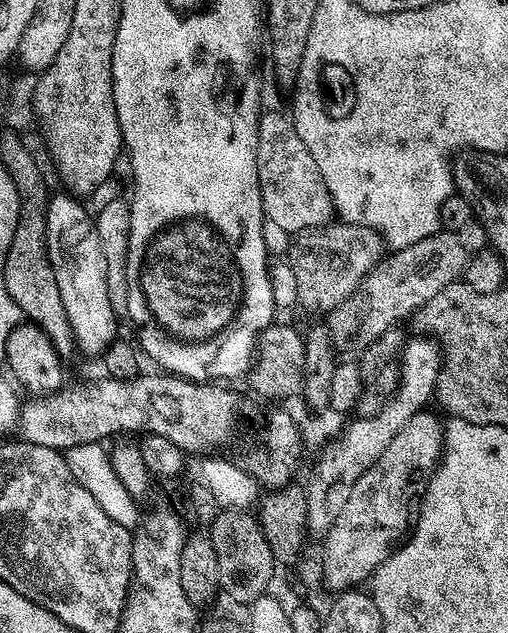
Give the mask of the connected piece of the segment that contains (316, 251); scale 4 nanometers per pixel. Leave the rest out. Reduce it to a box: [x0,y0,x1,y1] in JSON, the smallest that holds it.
[288,220,386,312]

